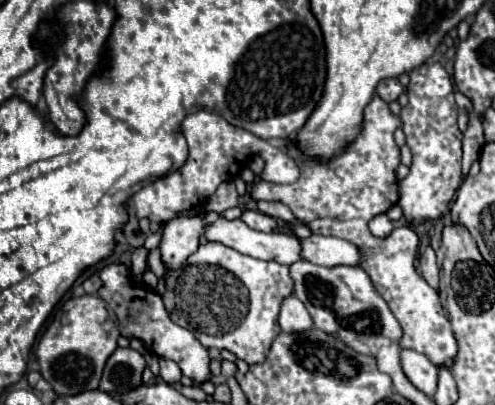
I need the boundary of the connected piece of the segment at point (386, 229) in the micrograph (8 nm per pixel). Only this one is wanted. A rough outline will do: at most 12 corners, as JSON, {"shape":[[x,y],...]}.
{"shape":[[387,215],[369,221],[369,231],[375,237],[387,237],[393,223]]}

